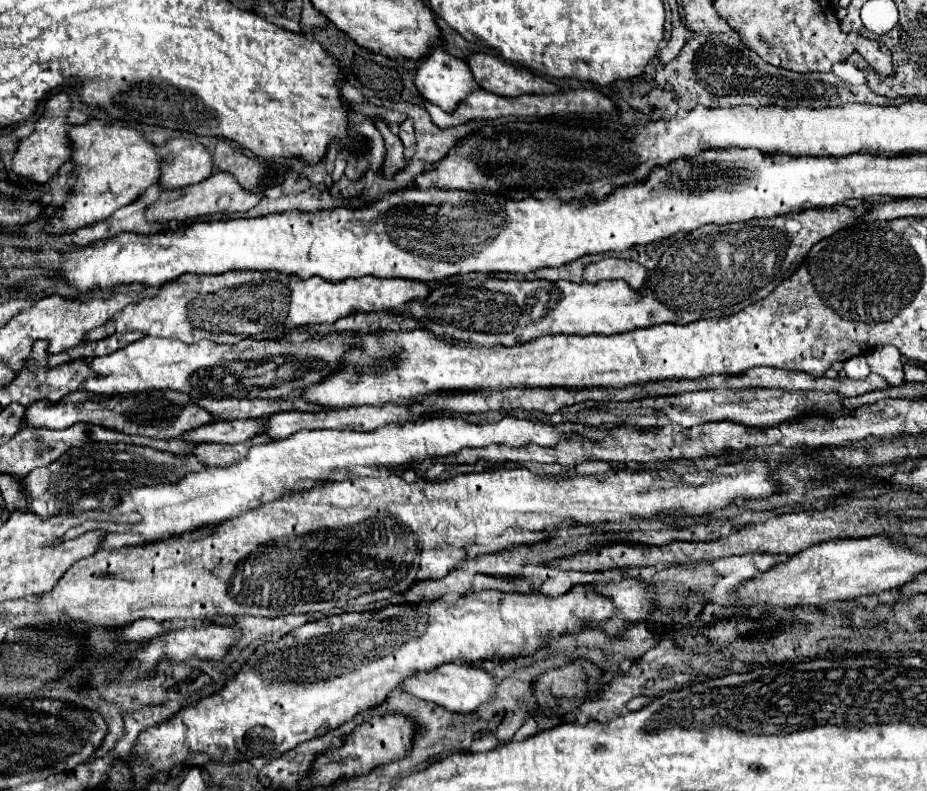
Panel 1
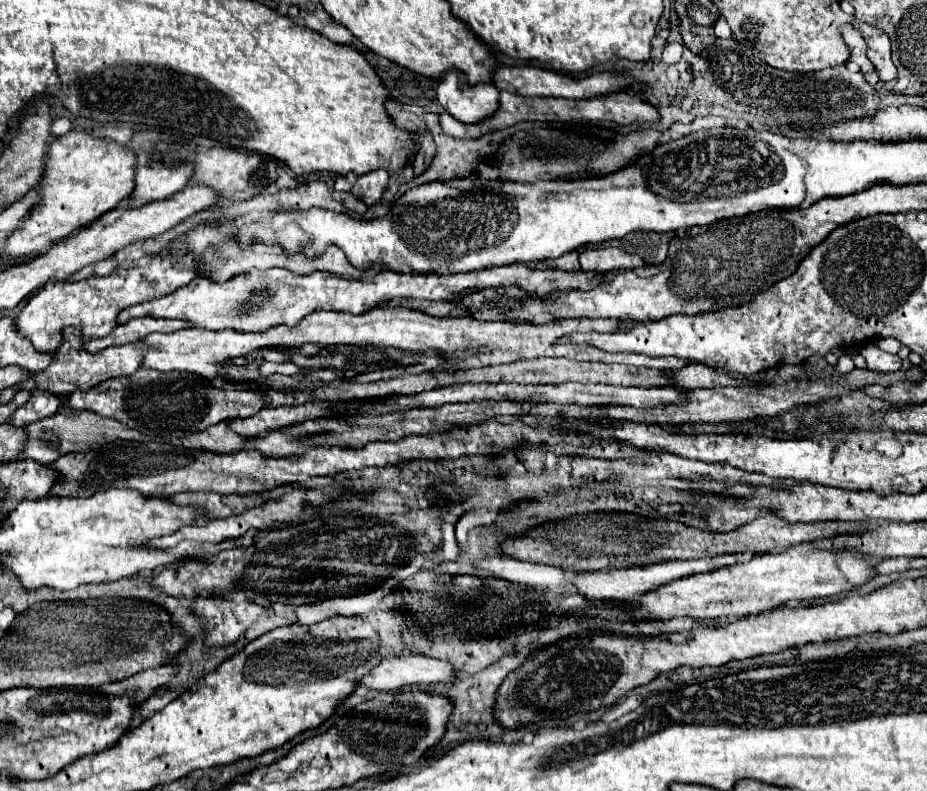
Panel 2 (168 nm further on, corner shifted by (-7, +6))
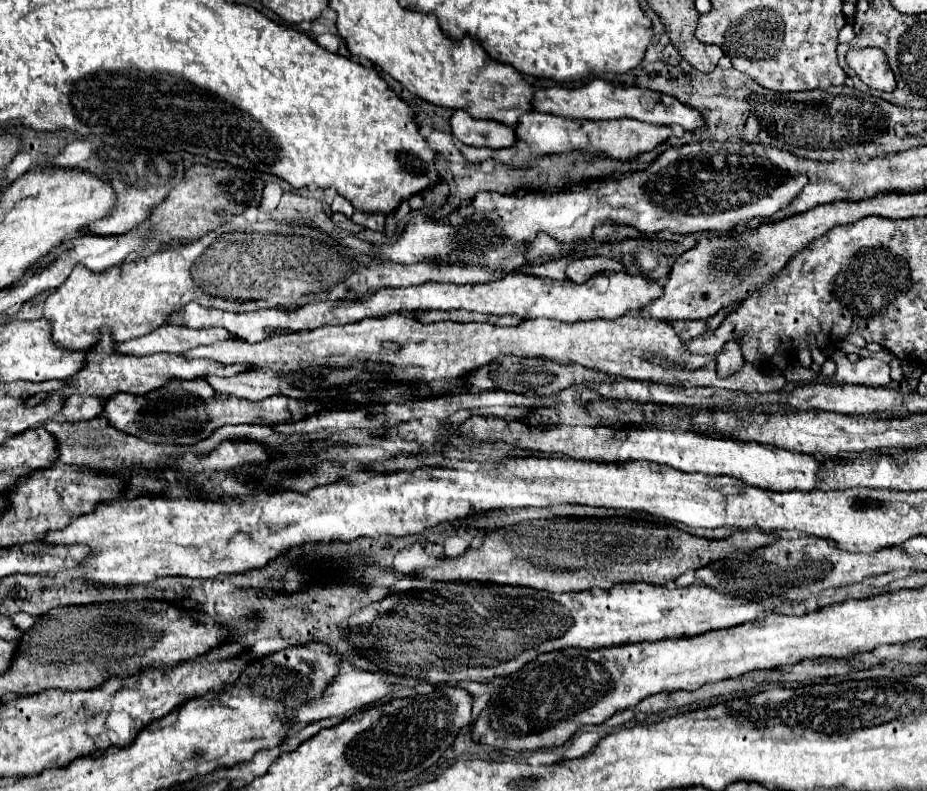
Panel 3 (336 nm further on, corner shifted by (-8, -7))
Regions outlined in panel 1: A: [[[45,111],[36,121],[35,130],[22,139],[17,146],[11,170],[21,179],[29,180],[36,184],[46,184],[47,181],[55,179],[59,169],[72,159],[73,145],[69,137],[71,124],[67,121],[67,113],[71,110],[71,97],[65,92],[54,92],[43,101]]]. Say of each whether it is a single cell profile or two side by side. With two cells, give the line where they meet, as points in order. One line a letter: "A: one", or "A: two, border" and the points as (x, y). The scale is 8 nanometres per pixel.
A: one

